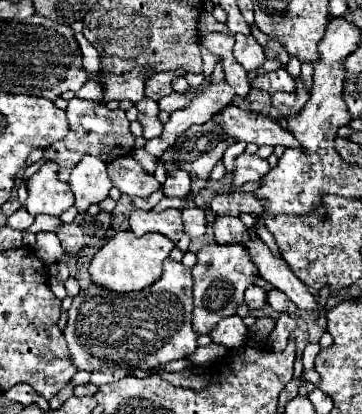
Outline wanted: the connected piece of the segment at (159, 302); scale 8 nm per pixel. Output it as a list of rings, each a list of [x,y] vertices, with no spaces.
[[[167,258],[163,262],[163,276],[151,288],[141,290],[137,294],[117,294],[95,284],[81,290],[73,298],[73,304],[69,308],[69,320],[63,330],[71,354],[71,362],[77,366],[77,370],[87,370],[87,372],[103,370],[103,366],[123,368],[125,372],[131,372],[135,368],[151,370],[171,360],[191,356],[199,346],[197,344],[199,334],[191,326],[191,316],[193,316],[191,286],[193,286],[191,270],[181,262],[173,262],[171,258]]]

